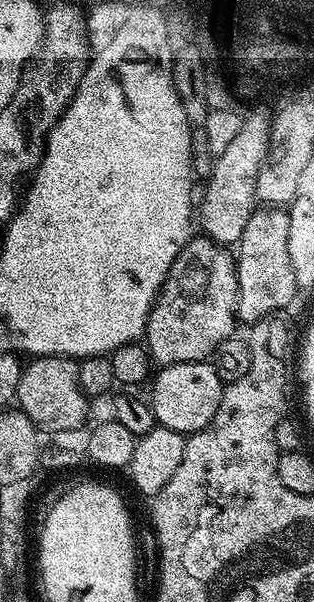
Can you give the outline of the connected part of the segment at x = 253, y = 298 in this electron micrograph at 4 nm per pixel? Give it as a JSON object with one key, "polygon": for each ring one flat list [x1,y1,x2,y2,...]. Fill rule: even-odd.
{"polygon":[[264,205,246,221,246,229,242,229,240,242,234,247,238,277,236,318,241,324,251,325,267,315,283,312,283,307,290,306,298,294,289,256,289,224,290,217,284,207]]}

